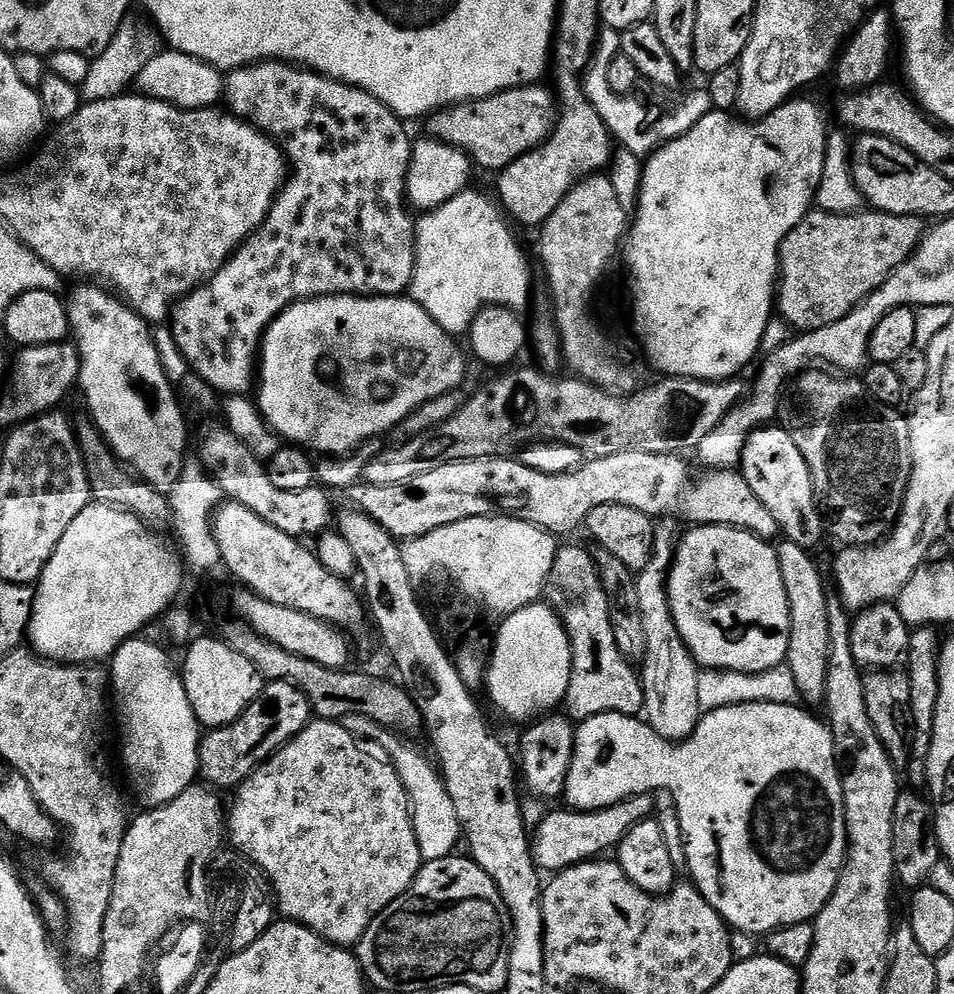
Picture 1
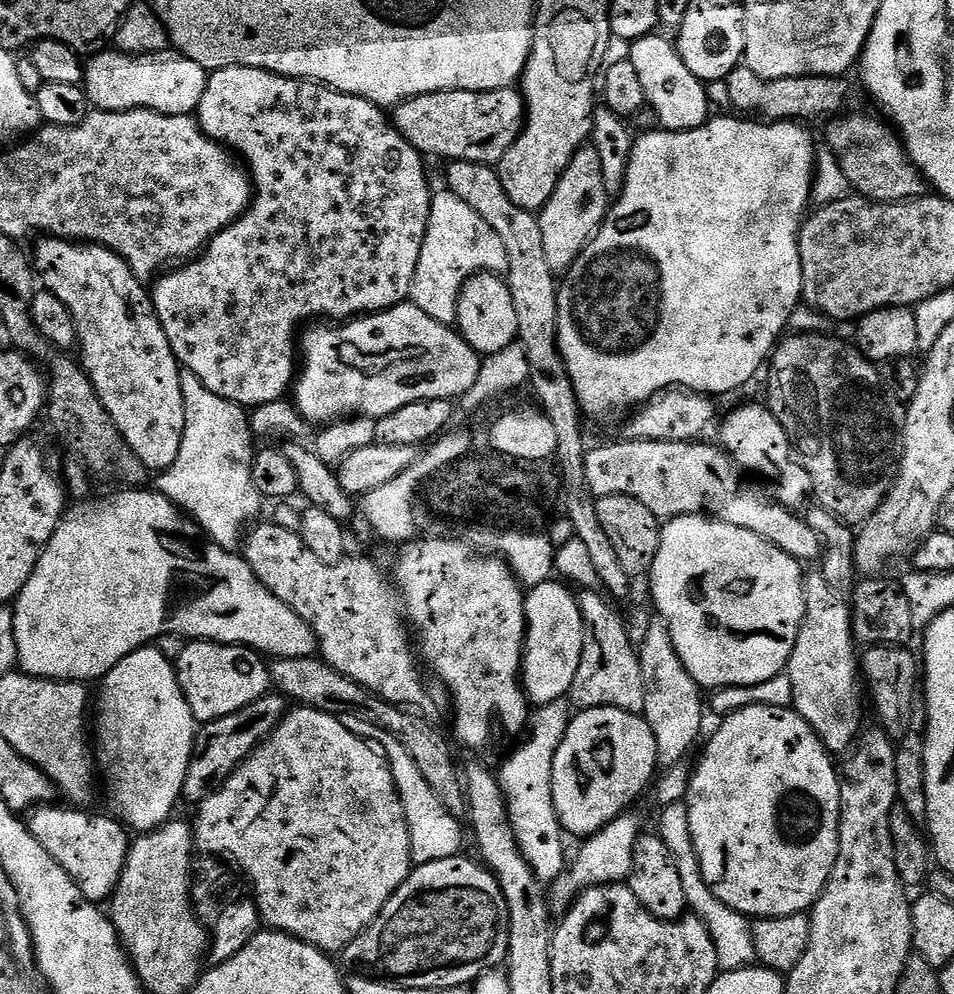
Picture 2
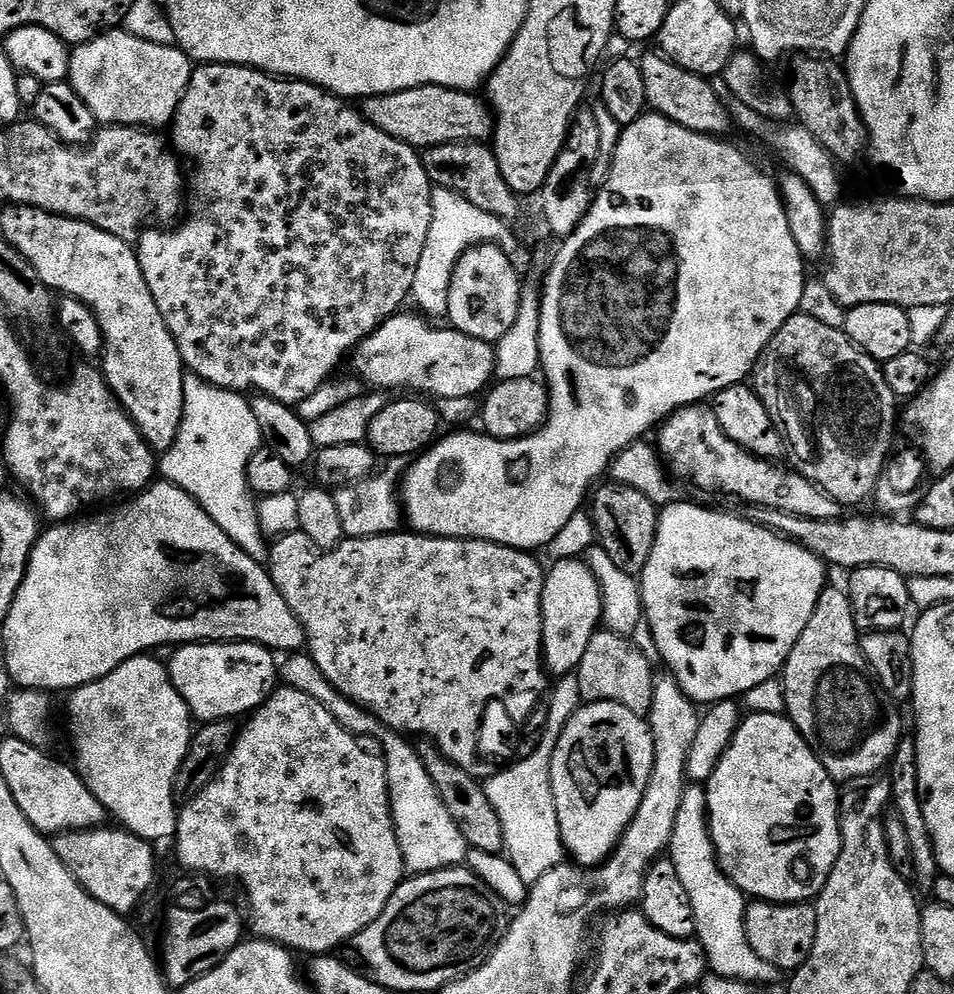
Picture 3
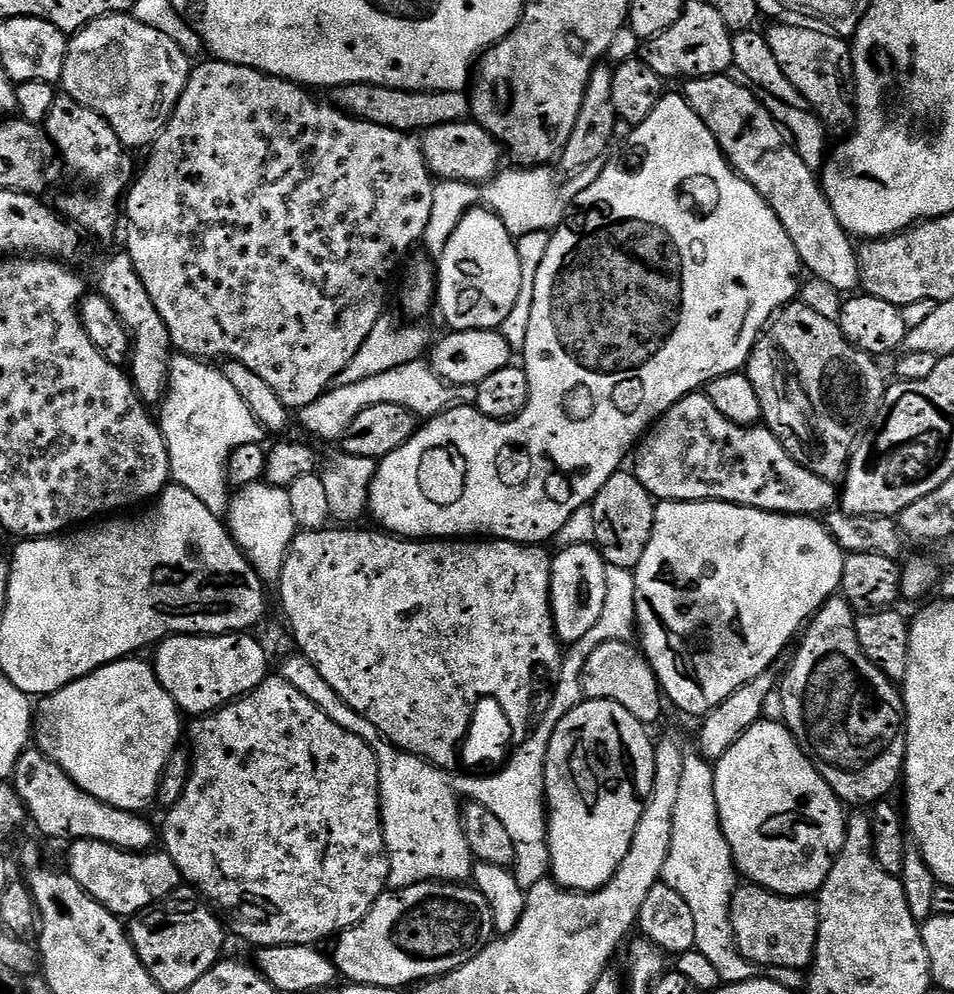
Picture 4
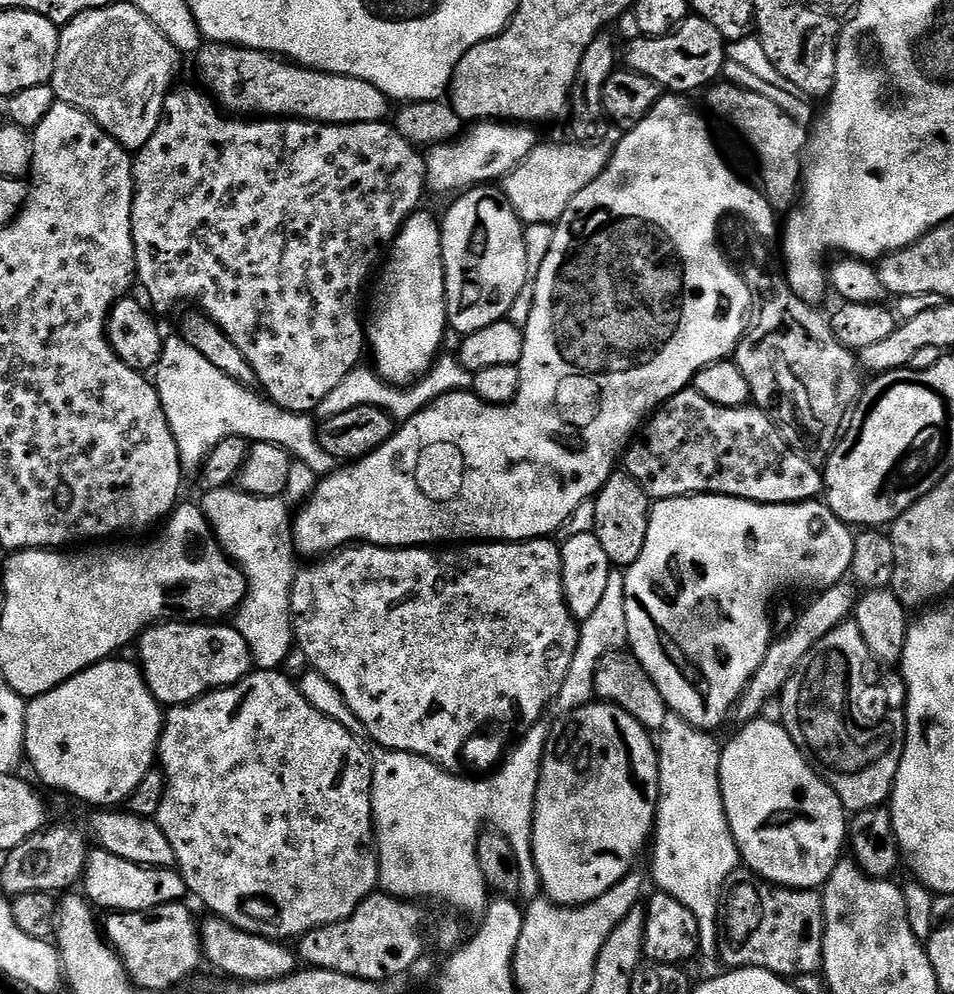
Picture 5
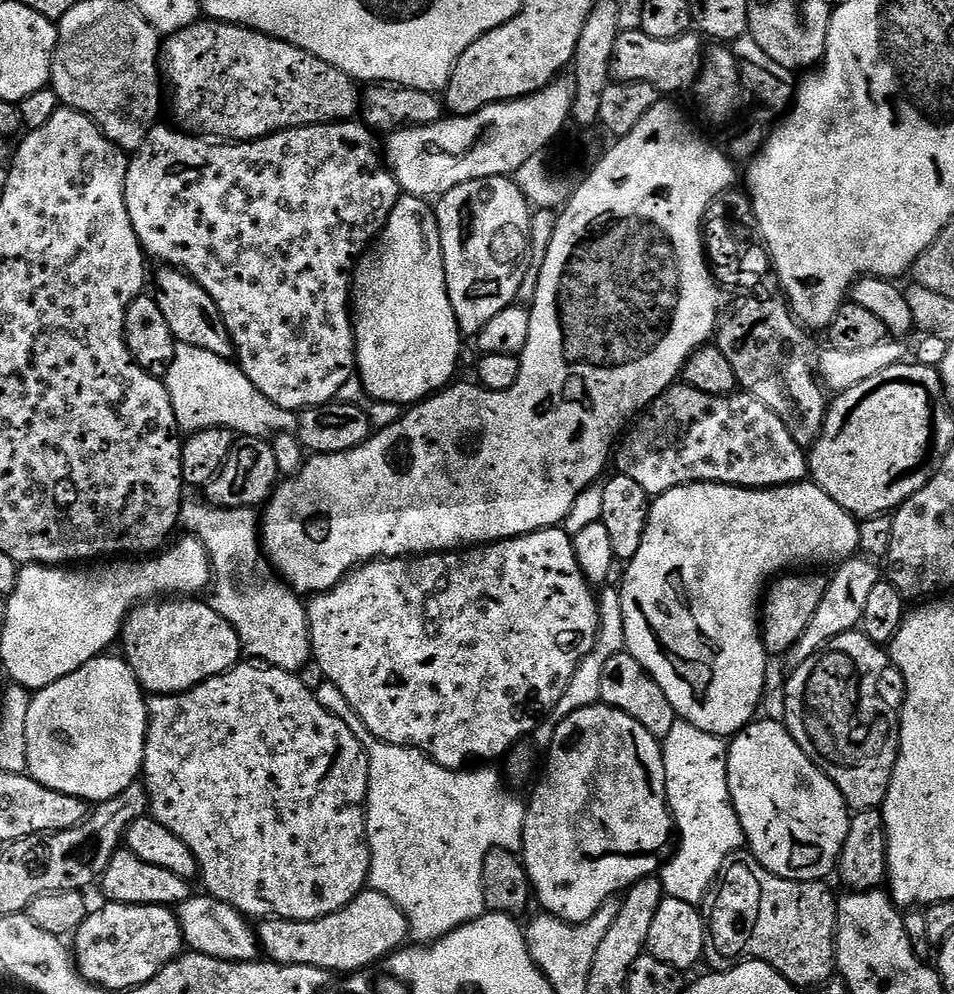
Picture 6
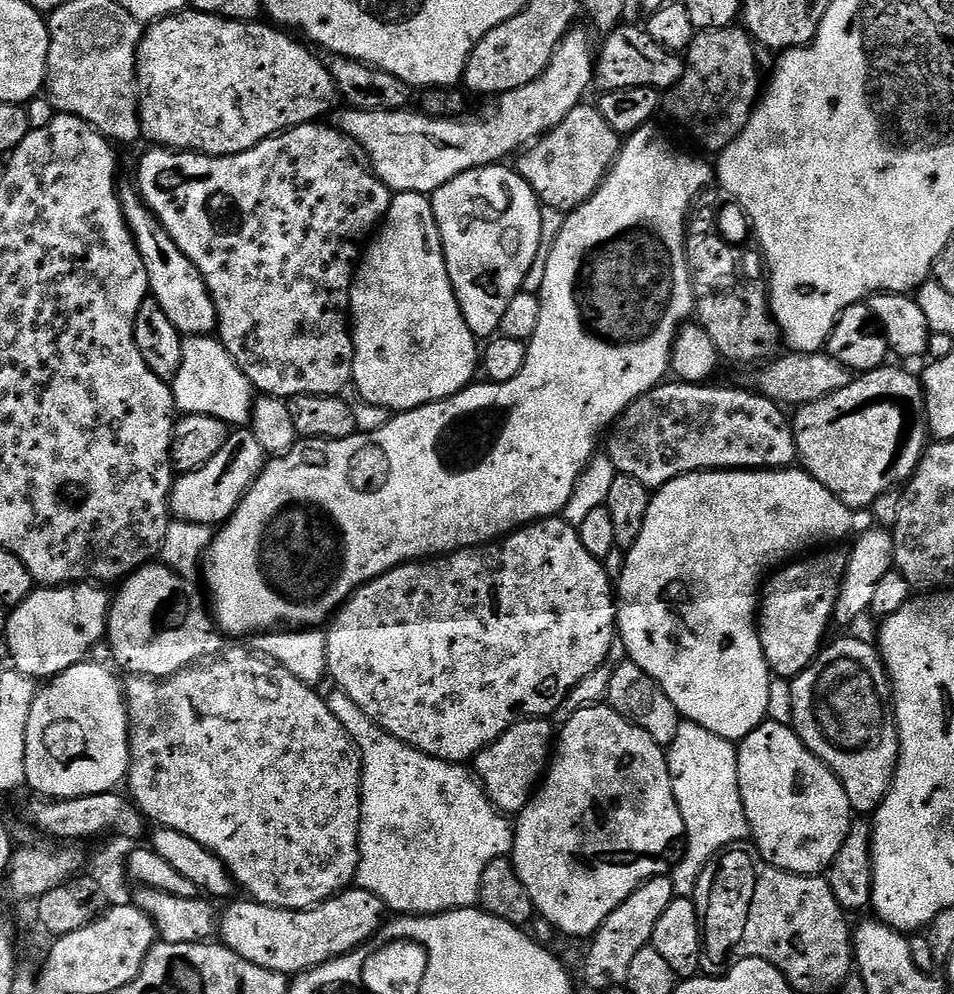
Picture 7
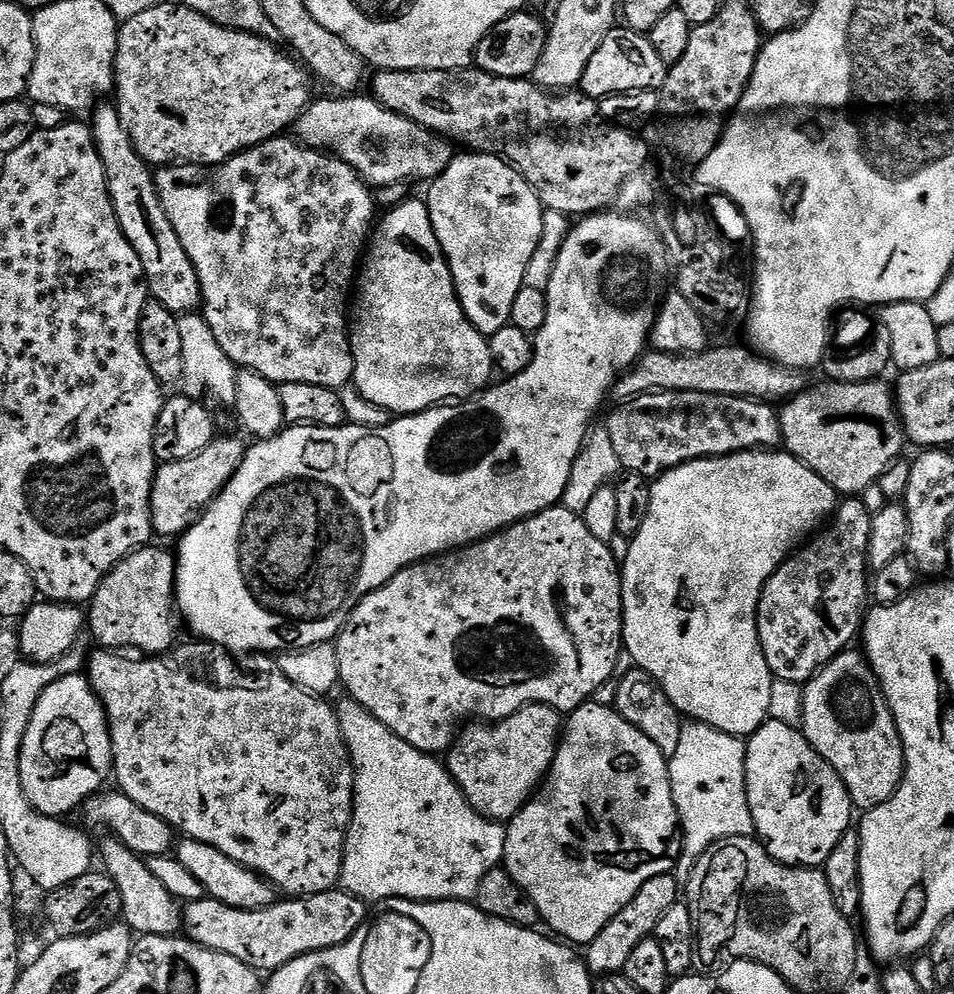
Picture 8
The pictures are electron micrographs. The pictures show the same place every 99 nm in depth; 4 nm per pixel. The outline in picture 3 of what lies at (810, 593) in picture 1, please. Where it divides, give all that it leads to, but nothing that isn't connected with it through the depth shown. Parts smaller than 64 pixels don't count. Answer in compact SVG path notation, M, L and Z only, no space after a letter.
M825 587L810 622L806 622L806 630L802 630L802 638L794 642L794 650L790 650L788 661L782 669L786 690L784 712L792 725L800 731L802 738L806 738L824 769L837 782L867 781L883 773L892 763L894 750L898 750L898 742L906 732L904 720L896 709L899 707L884 693L876 677L872 675L866 658L860 653L860 637L847 591L843 587Z

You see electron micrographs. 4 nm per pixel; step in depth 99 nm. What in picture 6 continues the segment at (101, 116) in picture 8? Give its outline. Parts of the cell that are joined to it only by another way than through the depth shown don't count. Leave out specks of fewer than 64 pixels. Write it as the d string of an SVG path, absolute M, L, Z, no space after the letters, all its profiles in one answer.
M167 266L159 270L161 272L156 276L155 297L176 343L198 346L198 350L210 350L210 354L218 354L224 360L232 360L232 339L218 306L214 306L214 298L210 298L210 294L206 294L206 290L202 290L202 286L198 286L198 282L194 282L187 272Z

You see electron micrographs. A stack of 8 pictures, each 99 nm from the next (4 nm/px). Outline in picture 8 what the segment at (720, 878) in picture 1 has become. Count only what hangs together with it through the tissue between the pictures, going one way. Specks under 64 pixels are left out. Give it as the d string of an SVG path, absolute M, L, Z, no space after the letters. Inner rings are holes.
M589 702L567 717L552 769L523 810L507 821L502 864L514 882L526 890L530 902L538 906L541 921L548 923L557 937L573 945L586 946L606 930L606 922L650 878L667 876L673 871L671 859L660 859L668 852L668 839L677 832L668 760L662 750L642 730L619 716L615 707ZM771 718L765 720L757 732L747 737L746 743L746 794L756 827L755 835L778 862L788 864L791 868L823 869L834 846L842 842L842 834L853 827L854 805L842 778L838 778L834 766L822 759L814 746L810 746L803 731L786 726L786 722Z

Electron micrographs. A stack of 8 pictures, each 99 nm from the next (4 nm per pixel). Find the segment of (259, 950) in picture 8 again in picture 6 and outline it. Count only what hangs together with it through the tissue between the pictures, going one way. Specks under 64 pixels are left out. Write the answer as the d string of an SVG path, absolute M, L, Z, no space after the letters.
M371 890L358 893L342 910L313 920L264 918L258 924L258 939L267 959L286 966L314 966L329 974L351 974L371 969L379 960L387 961L409 943L408 920L386 898Z

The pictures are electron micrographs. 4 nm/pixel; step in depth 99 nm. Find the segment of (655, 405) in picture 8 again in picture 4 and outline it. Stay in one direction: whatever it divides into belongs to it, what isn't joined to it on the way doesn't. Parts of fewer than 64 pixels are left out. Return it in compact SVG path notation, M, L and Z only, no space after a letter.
M703 391L691 392L690 395L683 396L671 410L664 413L664 415L652 425L647 435L636 445L634 449L634 457L635 456L636 461L630 465L631 471L638 478L638 482L642 482L642 486L646 486L648 493L660 502L666 500L717 500L723 504L741 504L743 508L757 508L763 512L783 512L785 516L815 517L833 511L838 504L838 488L833 481L827 480L826 478L818 478L818 474L814 474L810 470L806 470L806 466L794 462L792 455L782 446L780 437L774 435L768 427L749 426L746 424L739 424L738 422L730 422L726 418L726 414L718 414L718 410L714 407L714 402L710 402L710 398Z

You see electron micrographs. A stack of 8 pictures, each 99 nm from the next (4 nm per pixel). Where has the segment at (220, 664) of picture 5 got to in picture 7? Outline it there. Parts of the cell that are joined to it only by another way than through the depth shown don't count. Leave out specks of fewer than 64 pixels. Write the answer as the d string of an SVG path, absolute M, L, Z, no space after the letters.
M153 562L151 564L144 564L141 568L131 572L130 575L125 576L123 580L119 581L118 587L120 588L111 597L108 606L108 626L106 629L106 642L112 648L112 659L117 669L125 668L125 673L134 676L150 676L154 680L165 680L167 676L178 674L183 668L193 667L197 662L207 661L209 658L216 658L221 655L225 637L222 635L219 627L214 623L213 613L210 611L209 605L199 596L198 593L192 589L193 585L189 581L184 580L177 572L170 570L165 564Z

